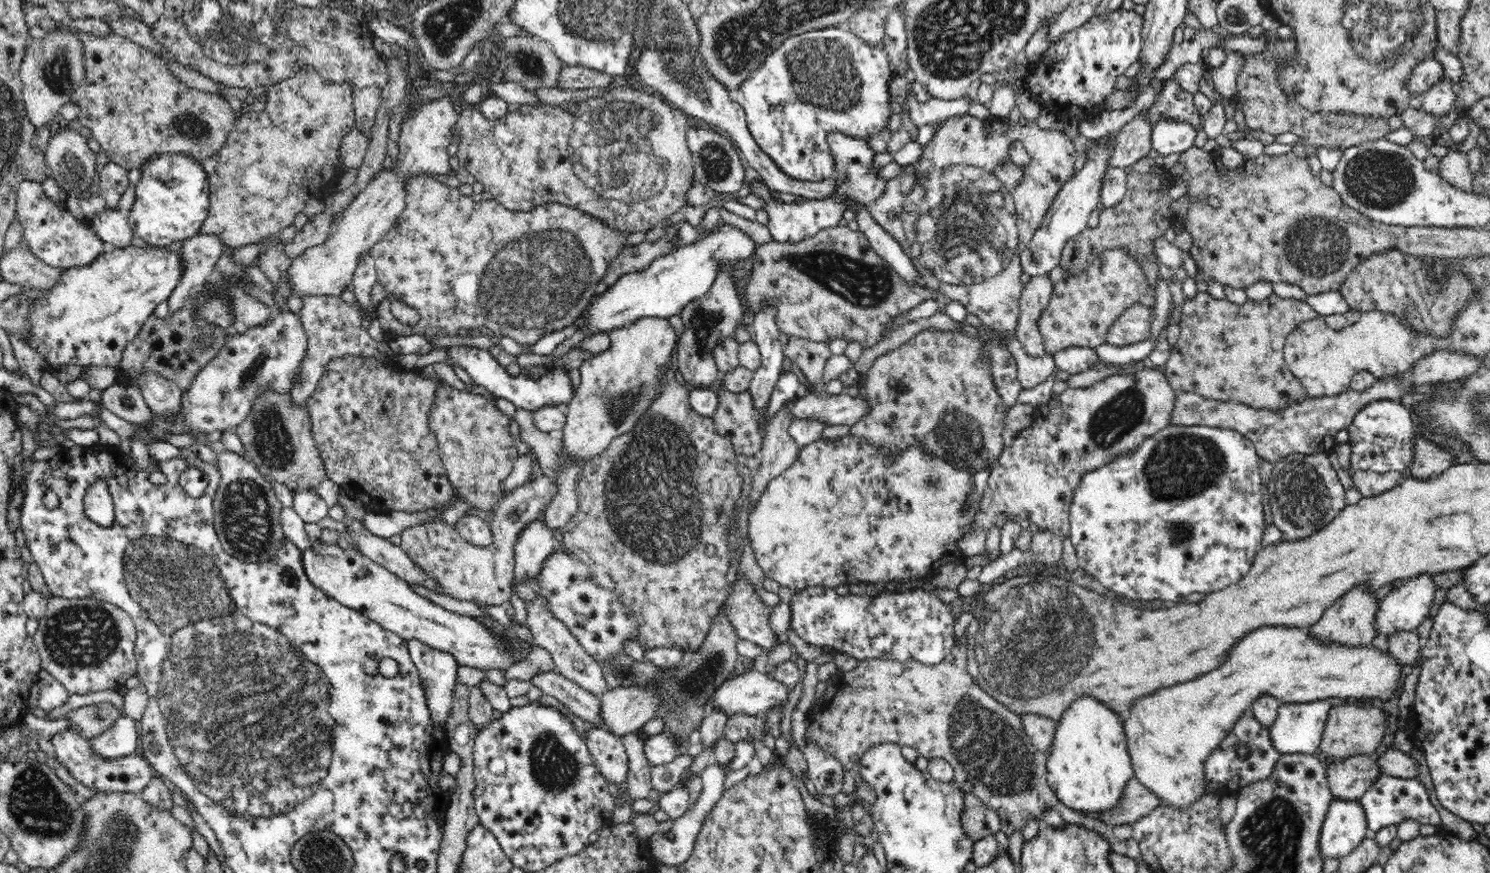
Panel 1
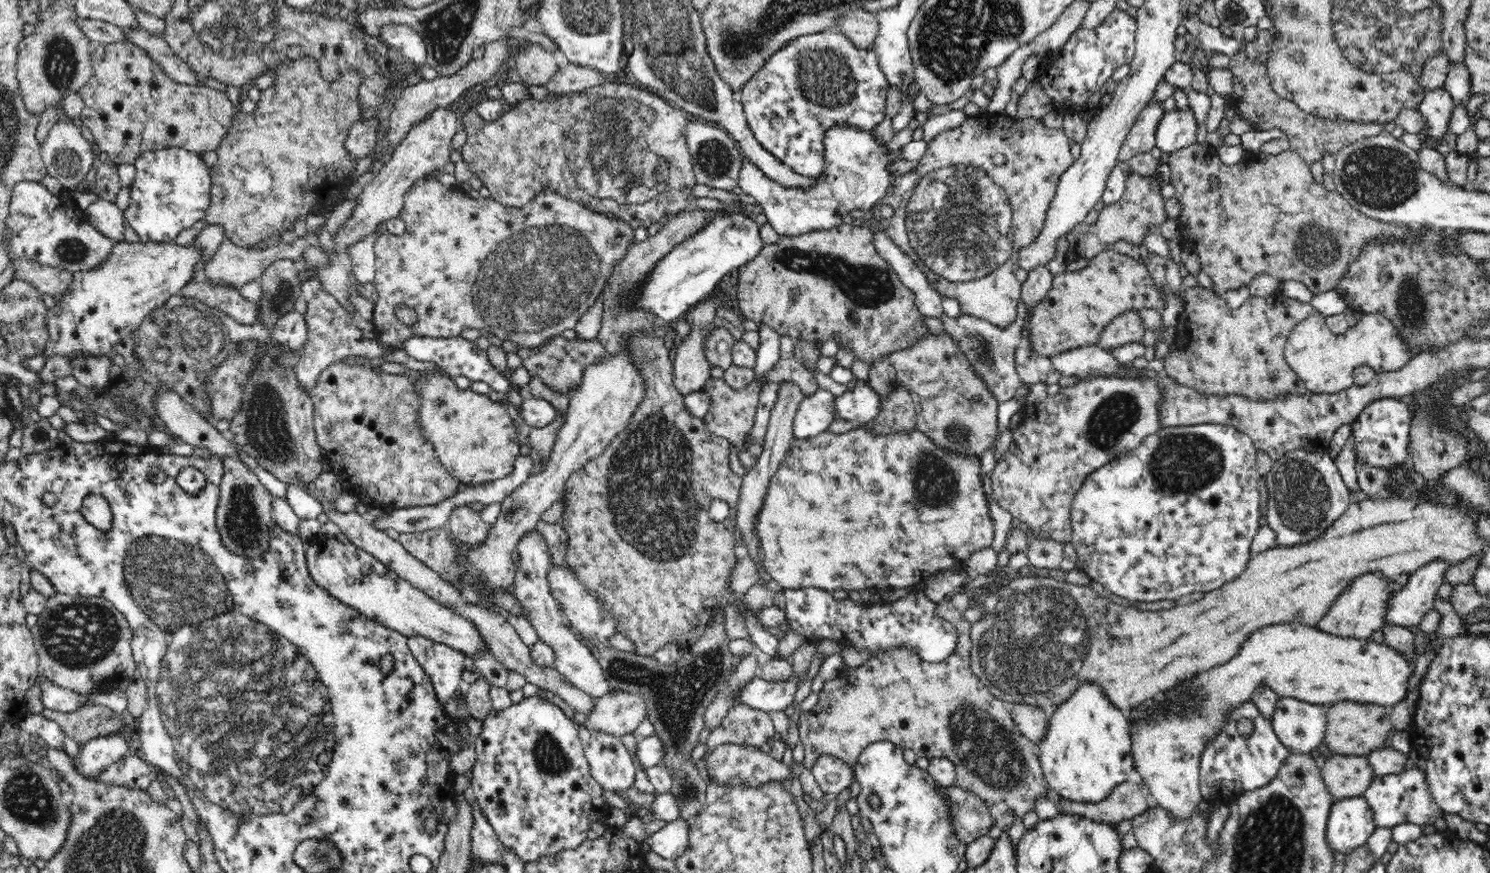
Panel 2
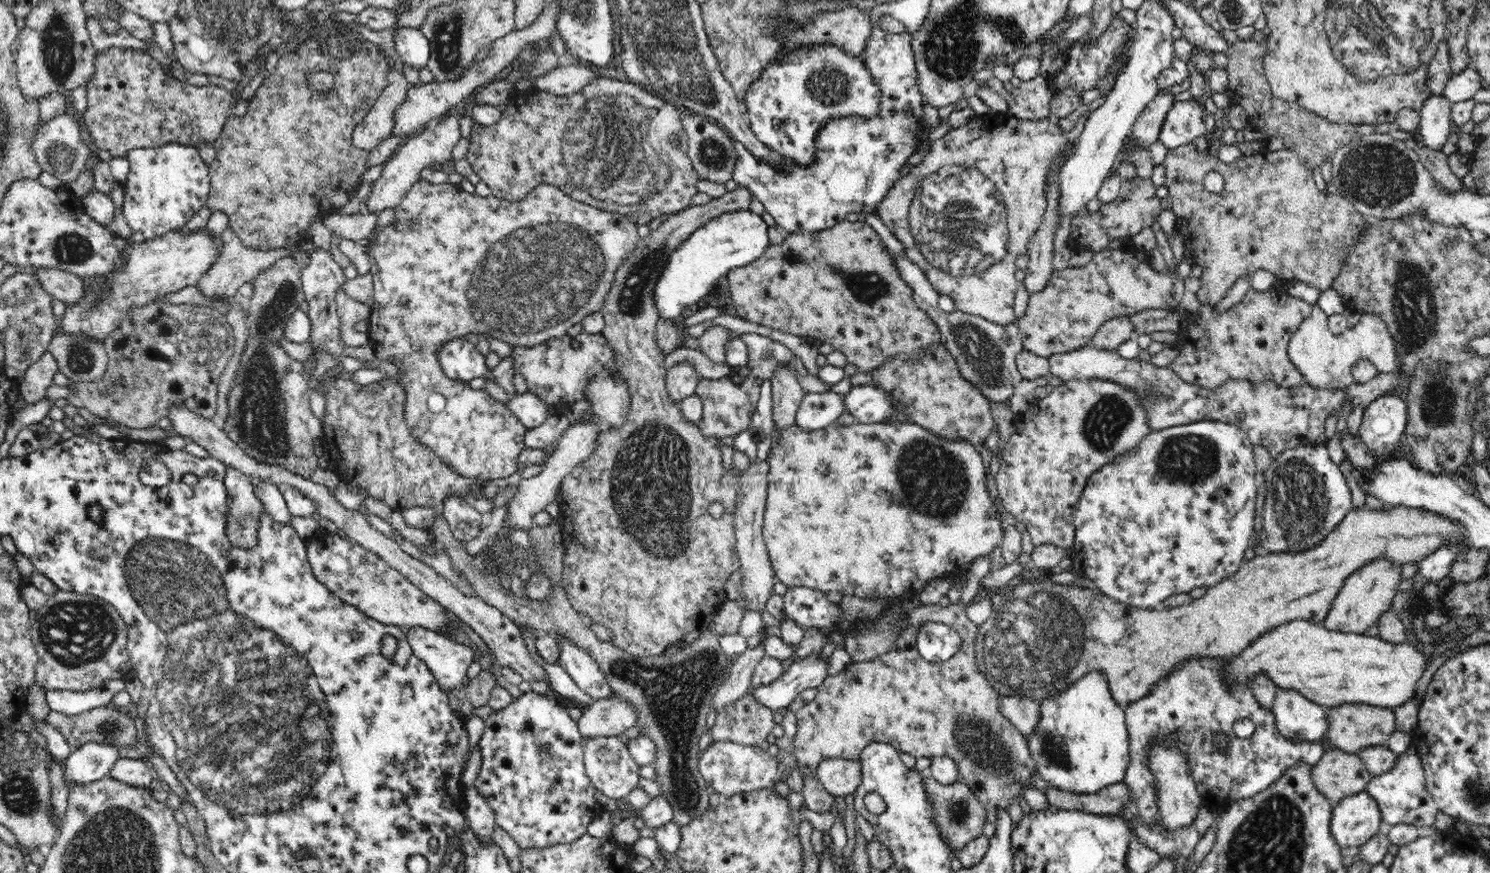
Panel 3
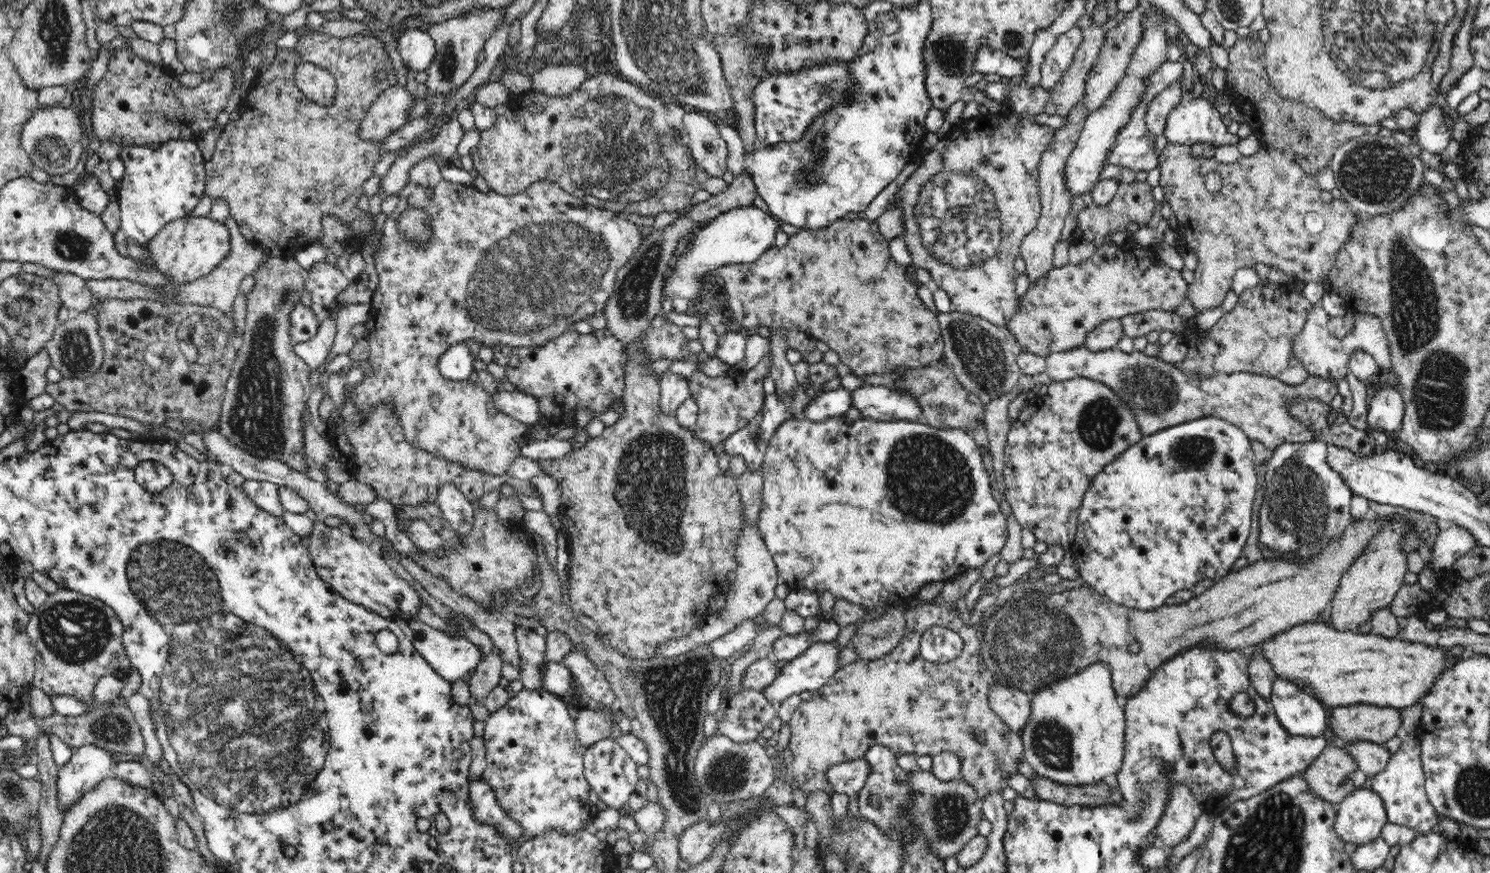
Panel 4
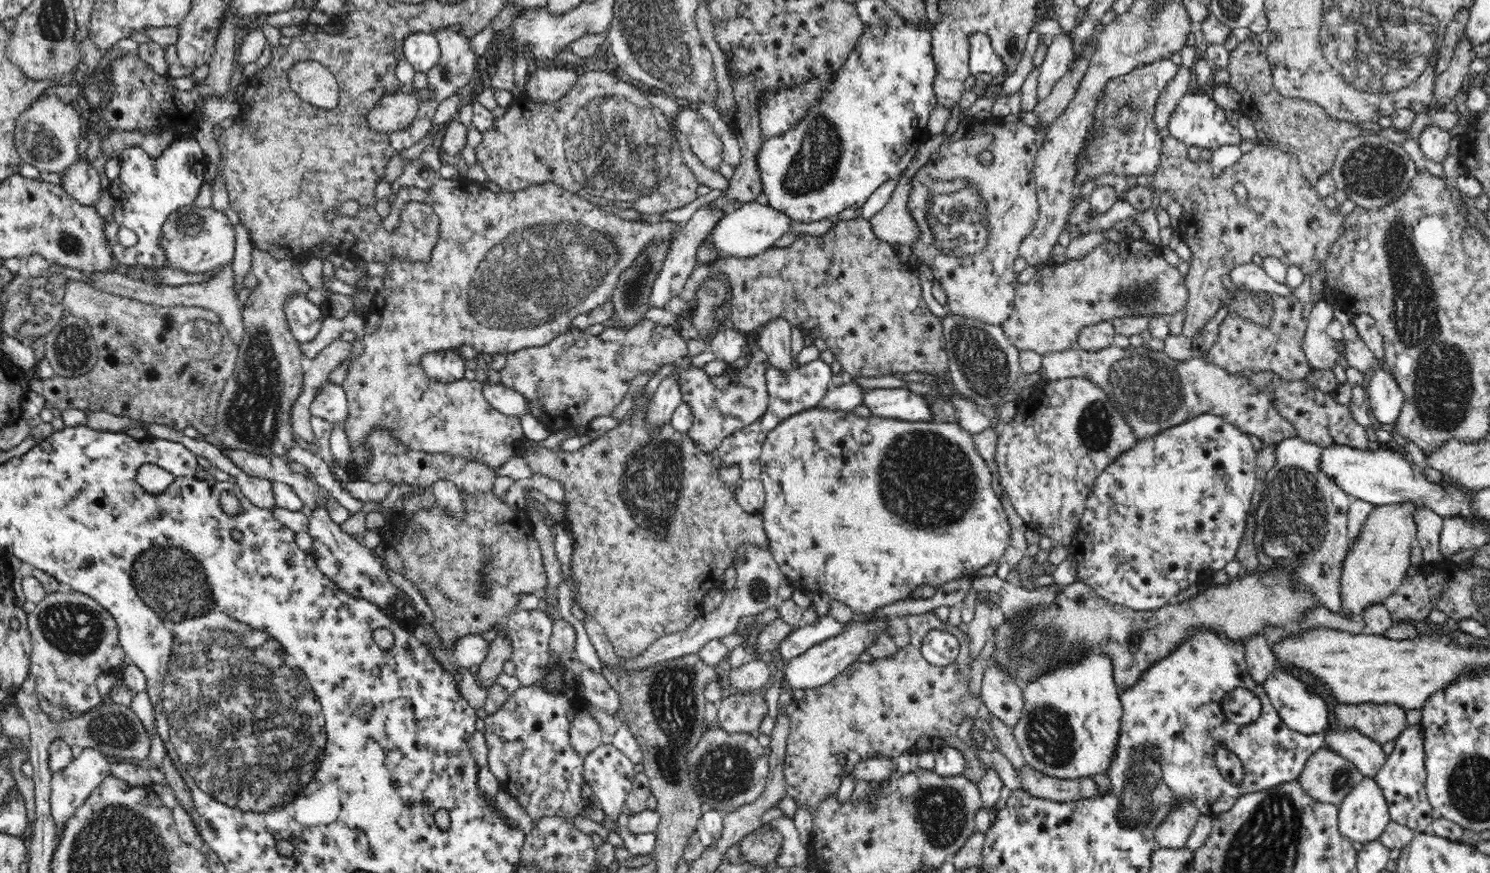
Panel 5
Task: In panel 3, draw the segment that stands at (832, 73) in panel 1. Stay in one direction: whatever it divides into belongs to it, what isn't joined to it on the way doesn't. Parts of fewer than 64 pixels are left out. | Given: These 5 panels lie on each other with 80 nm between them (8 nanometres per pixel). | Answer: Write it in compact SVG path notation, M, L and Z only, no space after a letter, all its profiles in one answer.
M836 43L798 44L760 73L748 88L744 104L750 128L760 142L779 152L788 163L810 168L816 164L815 140L819 130L830 119L849 116L869 119L876 116L882 106L882 89L870 73L862 54L844 53L844 49Z

